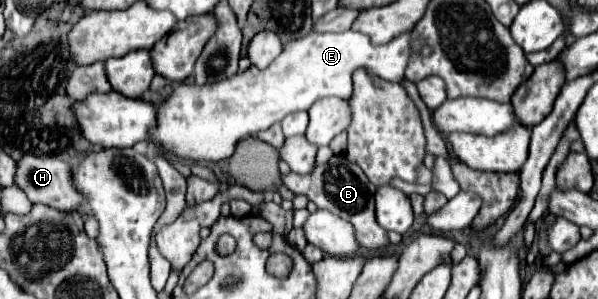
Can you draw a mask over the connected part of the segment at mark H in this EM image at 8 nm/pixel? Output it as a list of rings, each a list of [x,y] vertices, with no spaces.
[[[24,155],[18,161],[18,171],[16,171],[16,185],[26,191],[28,199],[32,203],[44,203],[50,205],[58,211],[78,211],[84,203],[86,197],[74,187],[74,179],[70,179],[72,167],[60,159],[54,157],[36,157],[36,155]]]

